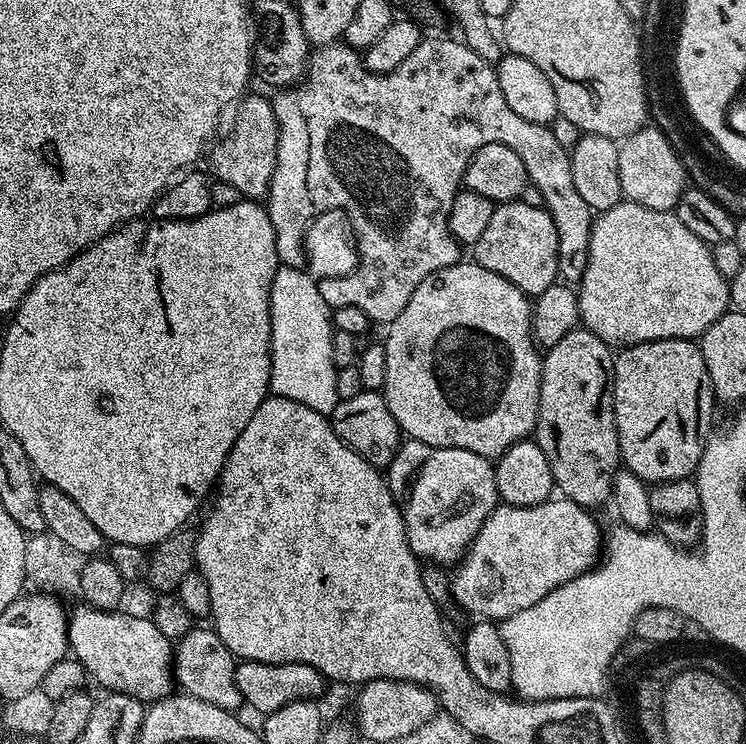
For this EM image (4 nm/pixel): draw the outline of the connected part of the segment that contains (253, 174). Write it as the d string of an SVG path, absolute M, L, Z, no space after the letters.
M252 95L243 97L244 117L241 118L240 124L234 125L224 137L221 135L211 145L213 172L211 175L213 177L216 175L215 179L221 184L234 186L234 190L238 190L243 199L260 202L267 197L274 174L278 154L278 122L274 118L271 99L267 95L265 97Z

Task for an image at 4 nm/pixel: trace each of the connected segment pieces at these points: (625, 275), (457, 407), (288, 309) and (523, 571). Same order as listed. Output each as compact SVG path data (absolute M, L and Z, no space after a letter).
M623 199L618 206L593 219L587 254L584 276L578 281L580 324L609 346L699 338L719 316L729 311L728 280L718 274L711 247L690 234L678 222L675 211L650 210L650 206L638 206L633 200Z
M461 262L439 268L434 270L434 274L418 282L414 294L410 294L410 302L406 302L406 310L402 310L402 314L398 314L398 318L394 318L392 323L387 325L386 332L388 337L383 337L382 340L386 350L386 382L382 395L390 414L394 414L401 433L407 439L426 442L430 446L439 448L461 448L479 456L499 458L506 450L510 450L510 446L533 435L538 414L542 352L536 341L532 339L532 300L525 292L518 290L518 286L506 282L506 278L486 270L475 262L469 264Z
M281 266L270 286L270 330L272 331L271 395L302 402L310 410L331 417L338 398L336 367L330 351L333 309L322 298L316 285L317 277L304 268Z
M549 498L534 506L501 503L484 520L472 545L459 561L455 569L456 577L450 580L452 599L466 611L473 612L473 617L502 622L518 614L518 610L526 610L534 606L534 602L542 602L550 590L578 578L584 572L592 571L601 556L602 528L600 532L589 509L581 504L563 498Z

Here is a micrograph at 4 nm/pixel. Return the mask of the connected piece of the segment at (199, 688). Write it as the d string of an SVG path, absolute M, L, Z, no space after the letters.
M193 626L185 636L174 644L174 680L189 696L202 698L210 706L218 706L227 712L239 713L244 699L238 690L236 665L238 661L232 651L218 638L216 629L211 626Z

